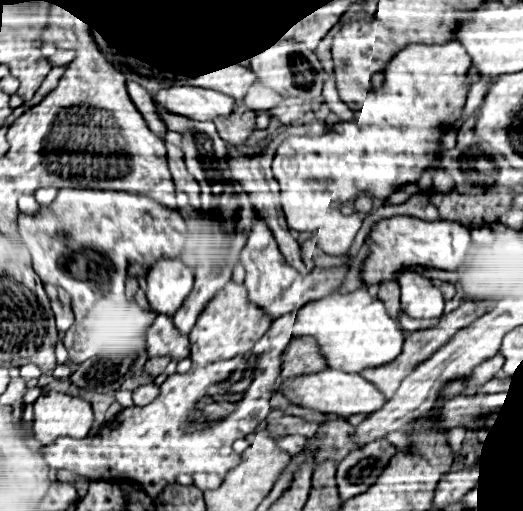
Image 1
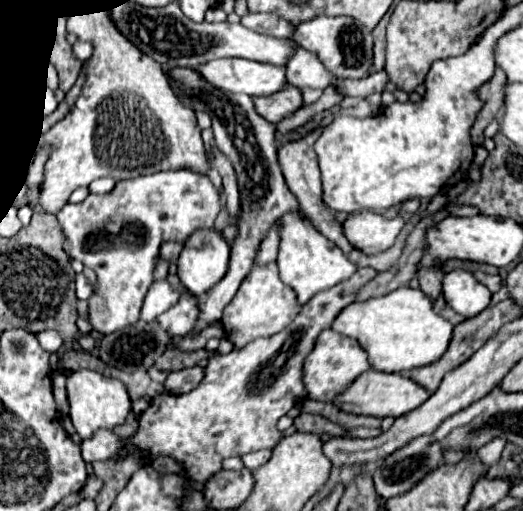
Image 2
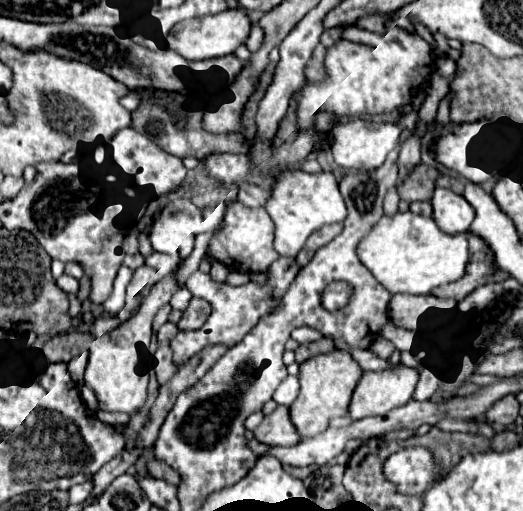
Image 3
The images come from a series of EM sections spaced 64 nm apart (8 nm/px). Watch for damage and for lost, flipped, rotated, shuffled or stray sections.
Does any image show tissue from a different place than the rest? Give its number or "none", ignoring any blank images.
none

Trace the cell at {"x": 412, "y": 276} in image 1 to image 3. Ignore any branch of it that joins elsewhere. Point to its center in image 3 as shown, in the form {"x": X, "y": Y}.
{"x": 455, "y": 216}

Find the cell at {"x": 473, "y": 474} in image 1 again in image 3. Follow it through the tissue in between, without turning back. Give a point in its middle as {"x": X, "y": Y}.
{"x": 505, "y": 412}

